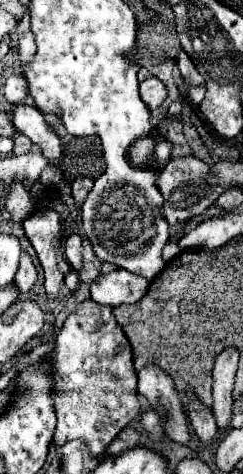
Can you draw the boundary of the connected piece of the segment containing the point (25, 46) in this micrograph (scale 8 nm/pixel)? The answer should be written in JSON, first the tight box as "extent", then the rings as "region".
{"extent":[18,31,36,71],"region":[[[28,31],[24,39],[18,41],[18,55],[20,55],[20,67],[24,71],[24,65],[30,63],[30,59],[34,59],[36,53],[36,43],[34,43],[34,33]]]}

